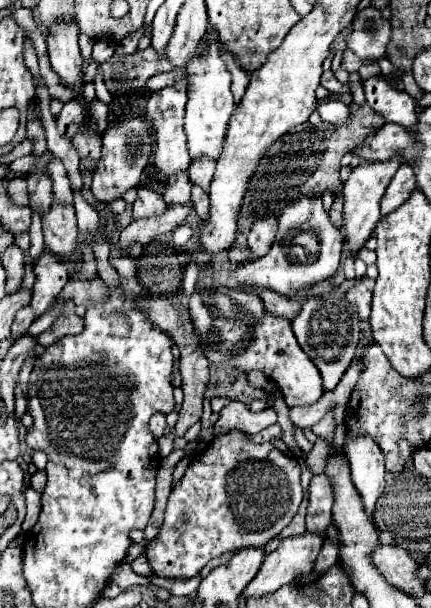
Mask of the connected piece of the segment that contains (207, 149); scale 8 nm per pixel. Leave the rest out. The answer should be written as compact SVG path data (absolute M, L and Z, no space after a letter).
M215 44L211 46L207 60L199 60L195 54L195 58L187 64L185 72L191 78L187 114L185 114L185 136L187 136L189 156L191 156L191 160L203 158L203 156L217 160L219 152L223 148L227 120L237 106L233 100L233 94L231 94L231 74L227 72L223 60L219 58Z

